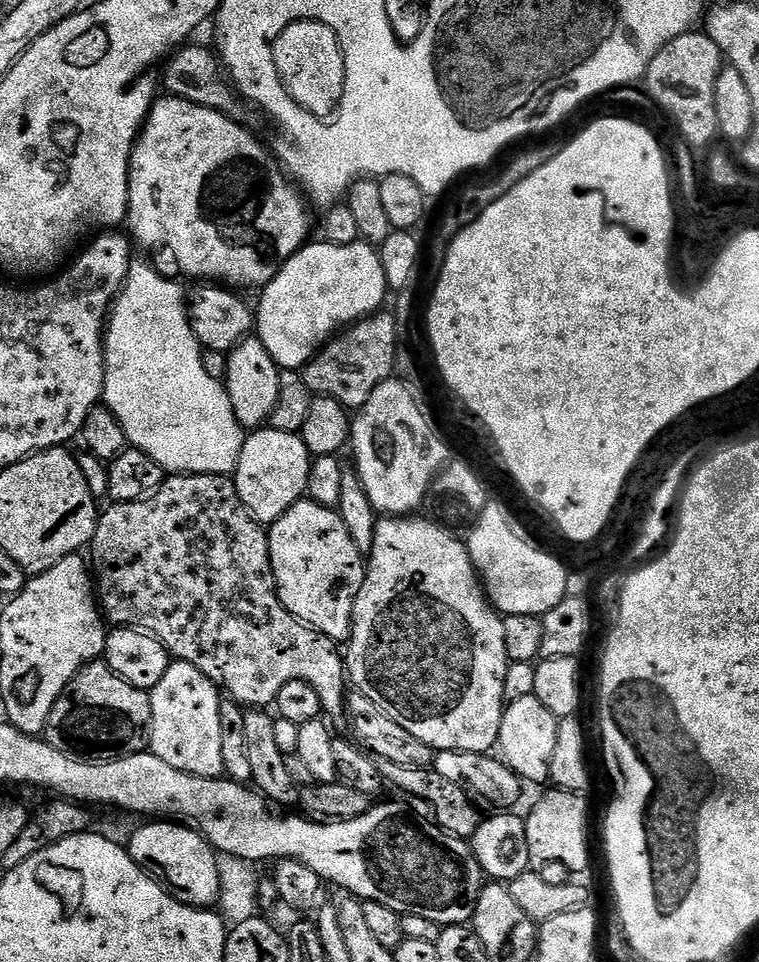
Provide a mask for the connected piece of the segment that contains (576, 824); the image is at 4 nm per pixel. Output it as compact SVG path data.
M552 790L529 812L526 812L526 842L530 842L531 867L543 869L543 864L557 864L580 872L588 864L588 804L583 795Z

